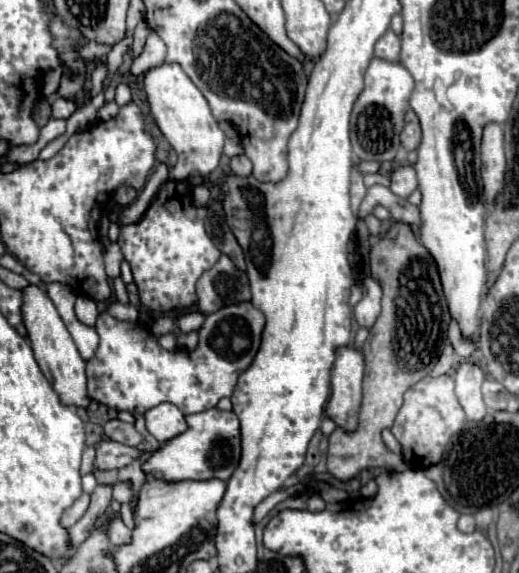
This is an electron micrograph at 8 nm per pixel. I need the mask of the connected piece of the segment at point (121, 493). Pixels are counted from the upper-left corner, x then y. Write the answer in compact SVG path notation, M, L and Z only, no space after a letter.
M129 481L113 485L113 499L115 501L119 501L119 503L131 503L131 497L133 497L133 485Z

